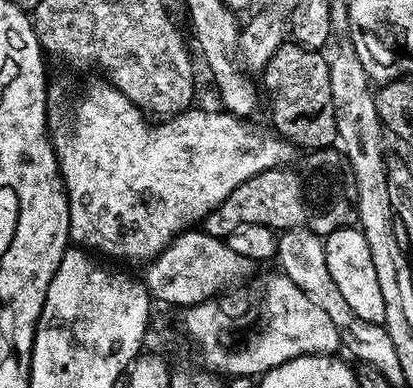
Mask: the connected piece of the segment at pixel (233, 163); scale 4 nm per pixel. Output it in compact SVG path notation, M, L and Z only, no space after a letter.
M99 76L92 78L80 91L77 92L72 86L63 86L62 83L53 81L48 88L48 129L52 140L52 147L56 150L56 159L60 165L60 175L64 178L64 188L68 191L68 236L77 247L88 252L95 252L97 255L105 254L108 258L129 258L132 262L147 264L153 258L158 257L165 248L172 243L177 234L184 230L195 227L203 221L208 213L238 184L258 176L262 172L272 170L275 166L287 166L297 157L298 150L286 138L281 138L279 134L271 129L259 130L256 126L251 126L251 121L243 117L225 112L223 109L217 110L196 110L189 108L181 111L172 117L165 117L163 120L156 120L156 123L147 122L146 114L143 110L132 103L116 86L113 86L108 78Z

